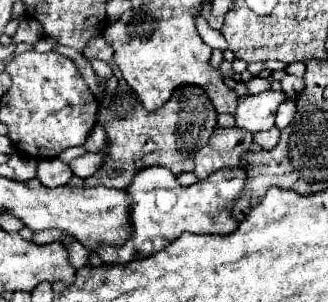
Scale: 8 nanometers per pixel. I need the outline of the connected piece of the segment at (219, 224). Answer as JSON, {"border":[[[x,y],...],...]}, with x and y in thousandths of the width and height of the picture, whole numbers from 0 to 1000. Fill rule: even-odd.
{"border":[[[448,553],[418,566],[399,613],[381,626],[393,659],[393,725],[399,725],[399,778],[375,811],[296,811],[290,838],[314,871],[363,877],[412,858],[442,858],[503,811],[534,798],[552,772],[674,772],[692,778],[729,752],[729,732],[704,712],[704,679],[747,619],[747,566],[716,553],[716,579],[704,593],[680,593],[674,579],[637,586],[625,599],[601,599],[576,619],[552,619],[515,560]],[[442,811],[460,825],[442,831]]]}

